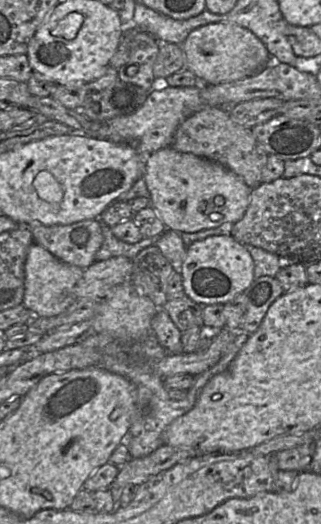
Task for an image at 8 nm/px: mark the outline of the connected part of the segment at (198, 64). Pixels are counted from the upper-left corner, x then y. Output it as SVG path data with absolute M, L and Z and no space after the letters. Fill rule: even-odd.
M210 23L193 30L181 45L186 56L186 68L200 83L228 83L257 75L273 63L273 57L263 42L250 30L235 23Z

